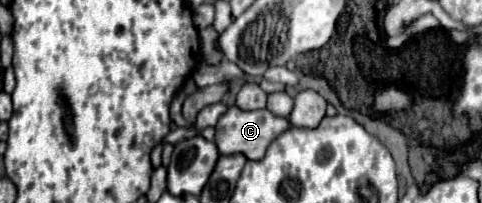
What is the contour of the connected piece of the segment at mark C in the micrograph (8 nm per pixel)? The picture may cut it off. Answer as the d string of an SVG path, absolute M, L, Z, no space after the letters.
M231 105L227 113L219 119L215 127L215 143L223 155L243 153L247 159L261 159L269 147L269 143L283 133L291 123L285 117L273 115L269 109L257 109L257 111L241 111L237 105Z

